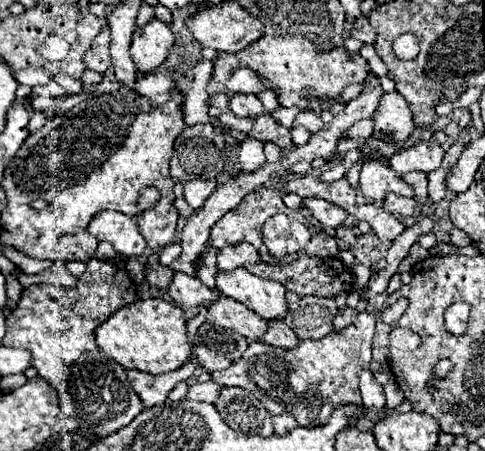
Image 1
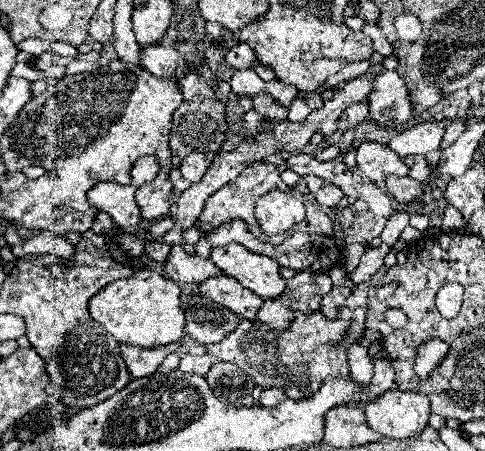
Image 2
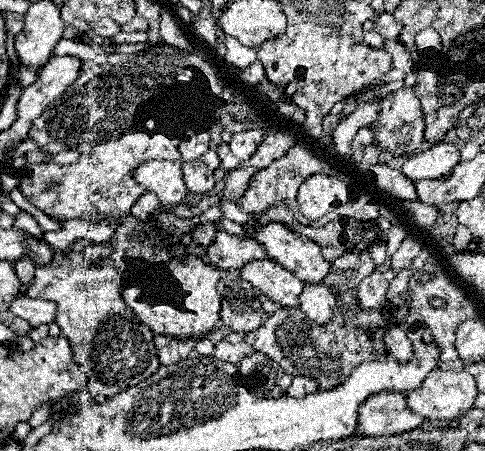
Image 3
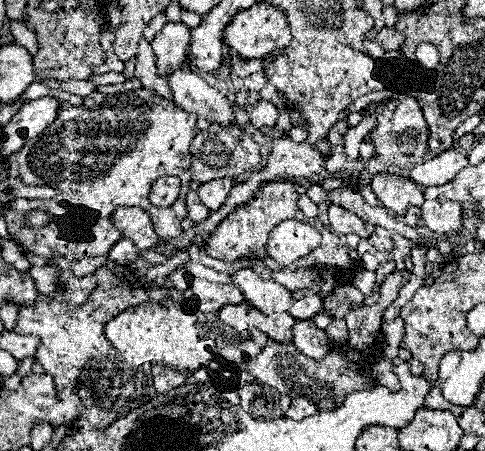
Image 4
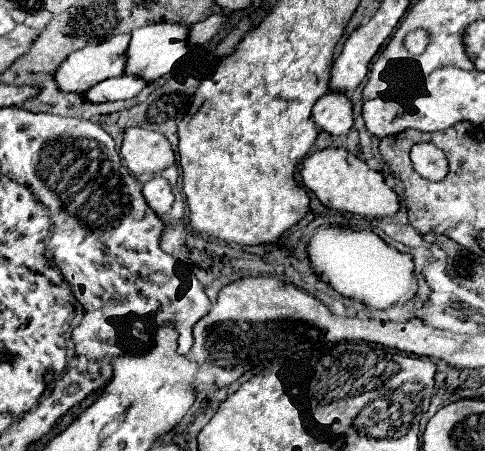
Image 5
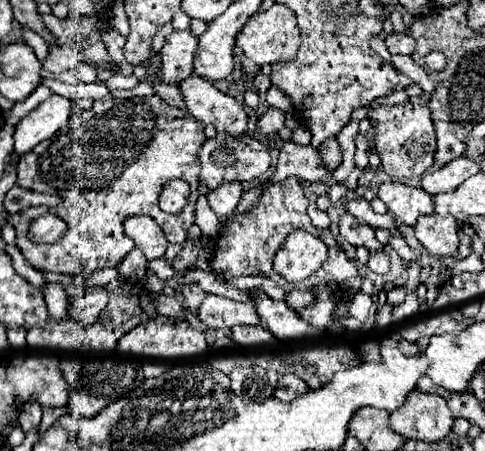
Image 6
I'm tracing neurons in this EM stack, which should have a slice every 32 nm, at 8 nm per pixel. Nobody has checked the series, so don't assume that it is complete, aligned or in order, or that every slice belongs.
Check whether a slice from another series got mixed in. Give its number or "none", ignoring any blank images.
5

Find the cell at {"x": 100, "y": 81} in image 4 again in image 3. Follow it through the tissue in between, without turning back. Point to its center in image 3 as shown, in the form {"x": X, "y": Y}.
{"x": 135, "y": 37}

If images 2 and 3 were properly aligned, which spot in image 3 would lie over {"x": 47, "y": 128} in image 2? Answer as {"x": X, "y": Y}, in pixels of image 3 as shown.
{"x": 88, "y": 110}

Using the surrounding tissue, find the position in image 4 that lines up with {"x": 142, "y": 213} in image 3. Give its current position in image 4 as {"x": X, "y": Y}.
{"x": 119, "y": 254}

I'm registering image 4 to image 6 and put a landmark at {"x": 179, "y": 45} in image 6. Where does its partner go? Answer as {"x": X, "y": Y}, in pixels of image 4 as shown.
{"x": 171, "y": 38}

